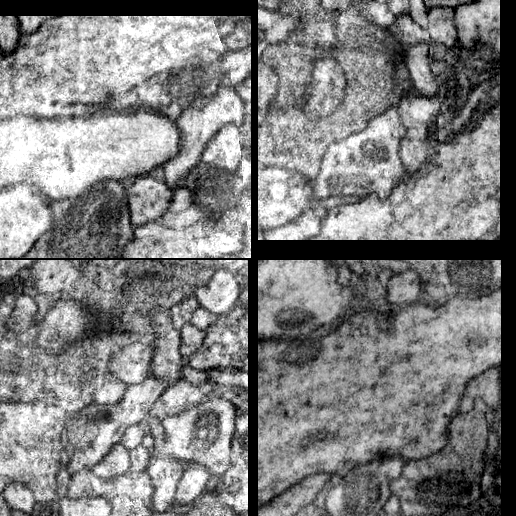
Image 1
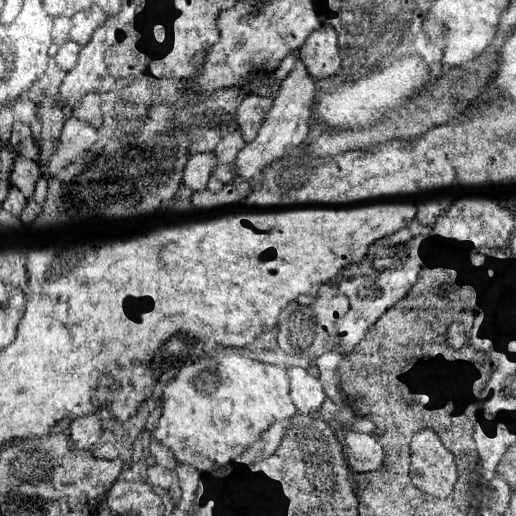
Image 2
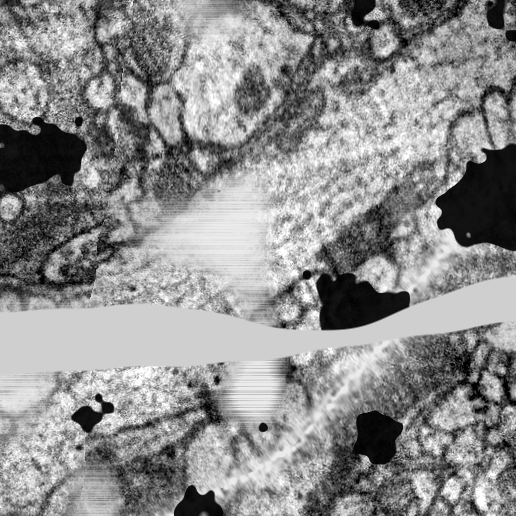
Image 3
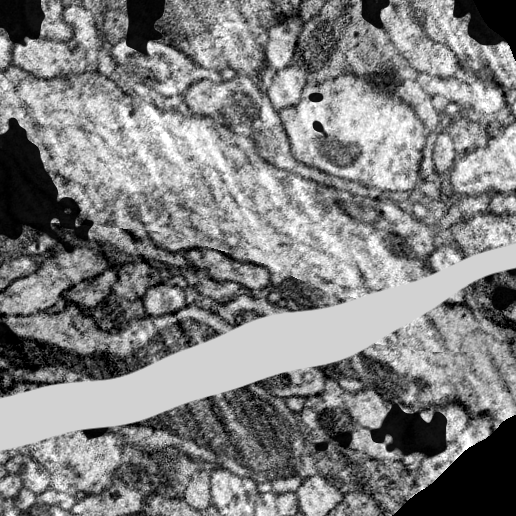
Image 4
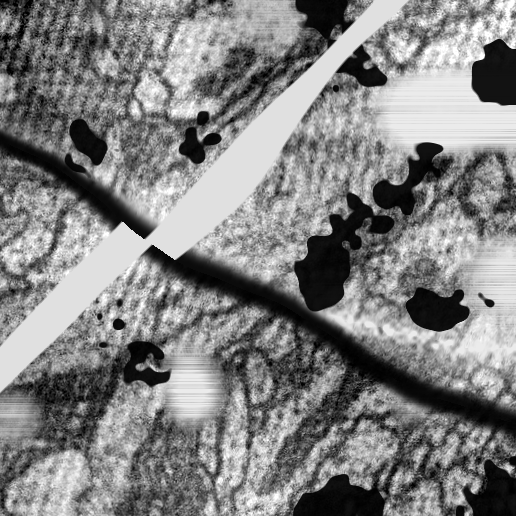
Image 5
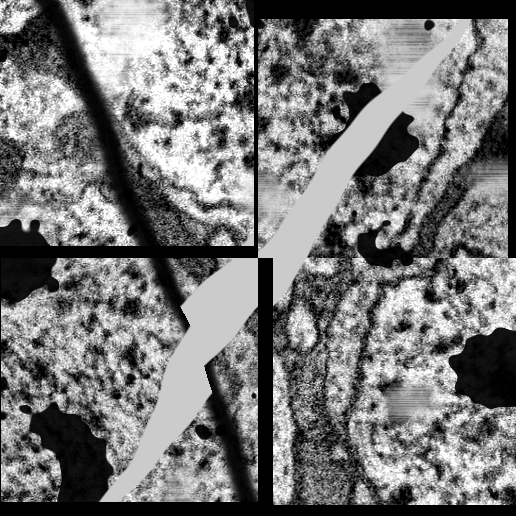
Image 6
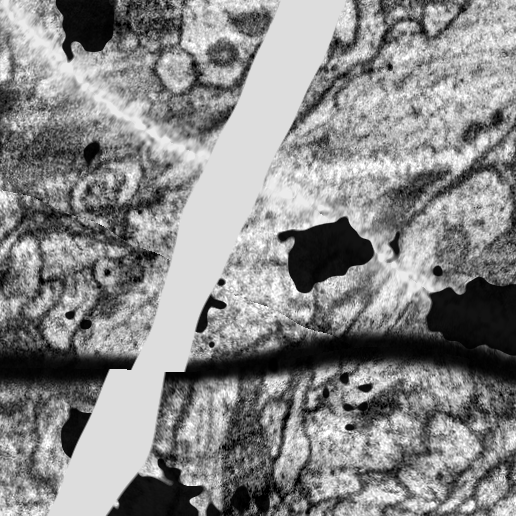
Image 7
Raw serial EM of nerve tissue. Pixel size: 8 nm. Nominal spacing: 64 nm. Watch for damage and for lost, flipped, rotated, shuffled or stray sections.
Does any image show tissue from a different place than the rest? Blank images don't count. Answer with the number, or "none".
6

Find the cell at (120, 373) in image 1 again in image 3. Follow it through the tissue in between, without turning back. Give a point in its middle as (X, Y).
(458, 412)

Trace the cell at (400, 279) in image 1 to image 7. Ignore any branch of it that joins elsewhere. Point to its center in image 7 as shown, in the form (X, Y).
(436, 17)

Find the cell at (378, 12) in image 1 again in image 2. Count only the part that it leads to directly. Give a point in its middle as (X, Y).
(364, 425)

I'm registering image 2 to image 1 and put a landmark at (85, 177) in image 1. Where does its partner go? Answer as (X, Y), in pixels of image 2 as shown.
(387, 72)

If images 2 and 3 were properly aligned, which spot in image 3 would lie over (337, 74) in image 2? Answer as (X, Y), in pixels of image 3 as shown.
(165, 497)

